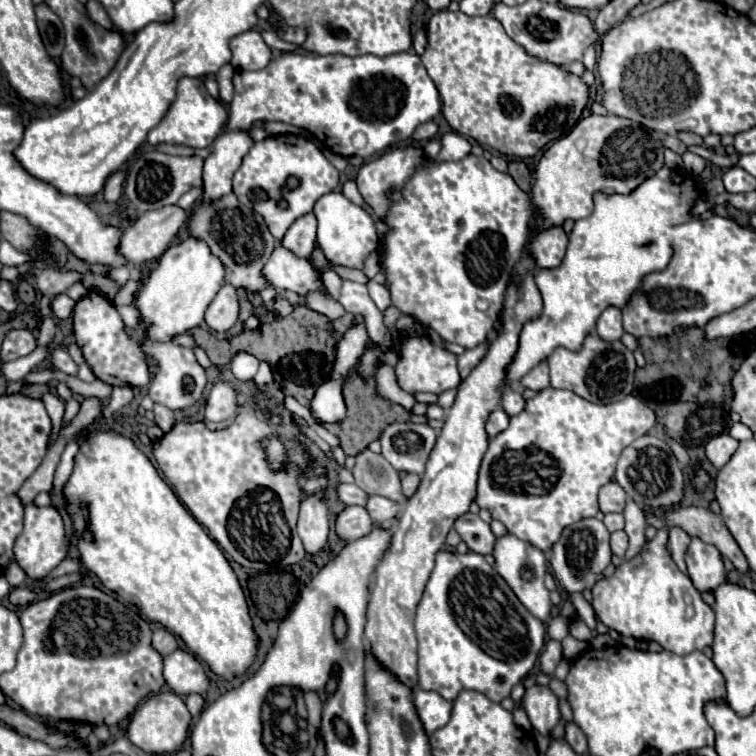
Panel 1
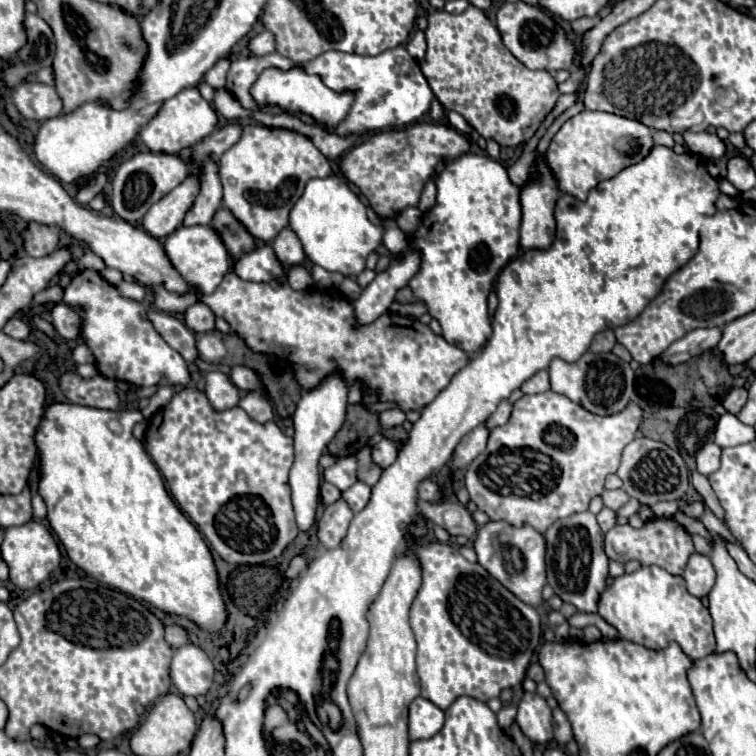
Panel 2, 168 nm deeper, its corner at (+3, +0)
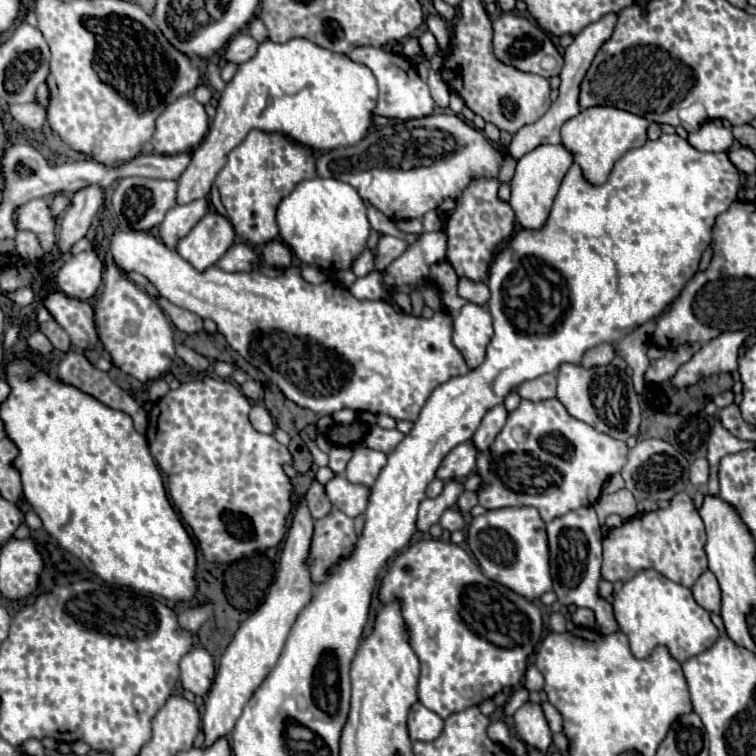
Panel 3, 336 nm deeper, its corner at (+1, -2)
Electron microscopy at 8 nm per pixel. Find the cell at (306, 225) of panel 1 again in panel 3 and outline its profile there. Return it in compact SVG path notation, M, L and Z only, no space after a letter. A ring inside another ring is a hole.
M276 238L276 240L270 240L270 242L264 246L262 258L264 258L266 264L270 264L270 266L274 266L274 268L288 268L288 266L292 264L292 258L294 258L294 256L292 256L290 248L288 248L280 238Z

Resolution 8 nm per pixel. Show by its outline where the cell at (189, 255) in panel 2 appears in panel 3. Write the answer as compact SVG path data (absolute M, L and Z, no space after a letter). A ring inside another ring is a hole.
M208 212L206 218L202 218L190 230L188 236L178 240L176 252L186 262L190 262L198 272L204 272L226 254L232 242L234 242L232 224L224 216Z

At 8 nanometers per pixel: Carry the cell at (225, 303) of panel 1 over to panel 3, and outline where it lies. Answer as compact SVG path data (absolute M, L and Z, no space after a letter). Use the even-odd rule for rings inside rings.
M158 297L158 303L162 310L170 316L170 320L176 324L176 328L180 332L186 332L186 334L194 334L194 332L200 332L204 328L204 322L200 316L196 316L194 312L190 310L184 310L184 308L178 308L174 306L164 297Z

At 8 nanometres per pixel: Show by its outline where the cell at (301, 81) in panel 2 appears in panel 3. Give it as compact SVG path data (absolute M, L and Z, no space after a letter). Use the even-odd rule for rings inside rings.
M294 38L286 44L264 40L256 56L240 64L232 82L226 84L226 90L222 92L222 98L218 102L210 132L206 134L204 142L194 150L188 168L178 178L176 204L190 204L198 198L208 196L216 180L216 174L226 164L228 152L236 148L250 130L256 128L264 132L280 132L312 150L332 150L340 146L354 146L362 140L362 136L372 124L372 110L376 106L376 100L378 100L378 86L370 68L352 62L344 54L324 50L304 38Z

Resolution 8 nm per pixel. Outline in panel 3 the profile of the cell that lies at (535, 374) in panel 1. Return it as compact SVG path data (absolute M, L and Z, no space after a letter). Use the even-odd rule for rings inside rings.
M544 374L536 380L528 380L518 388L518 394L532 402L554 398L556 396L556 378L554 378L554 374Z

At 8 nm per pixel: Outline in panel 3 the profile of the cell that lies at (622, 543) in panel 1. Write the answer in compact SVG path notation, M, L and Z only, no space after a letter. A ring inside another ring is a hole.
M682 492L676 494L668 508L638 514L630 518L620 528L612 528L604 538L604 562L602 562L602 578L616 582L616 580L630 580L636 572L654 568L672 582L682 586L692 586L698 576L708 570L706 552L702 546L706 544L706 530L700 514L694 510L690 494Z

